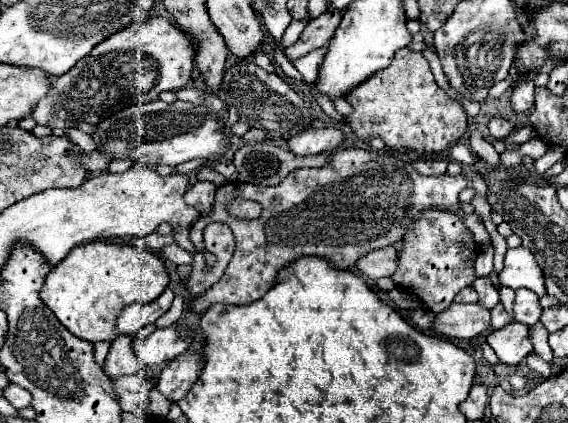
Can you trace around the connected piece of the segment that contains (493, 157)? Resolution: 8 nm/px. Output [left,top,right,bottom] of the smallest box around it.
[471,132,499,168]

